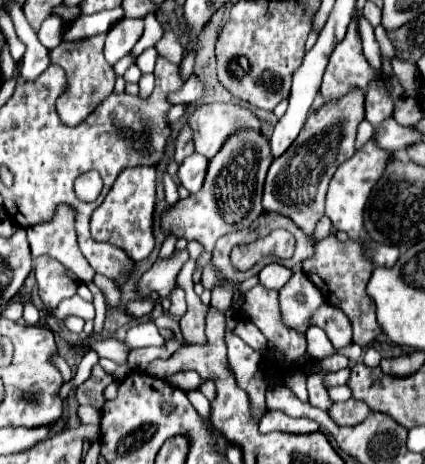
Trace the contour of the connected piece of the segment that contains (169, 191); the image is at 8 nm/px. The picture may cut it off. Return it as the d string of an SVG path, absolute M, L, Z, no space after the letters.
M165 171L163 175L163 185L165 185L165 199L167 199L167 205L175 205L179 201L179 195L177 195L177 185L175 181L171 179L171 175Z

